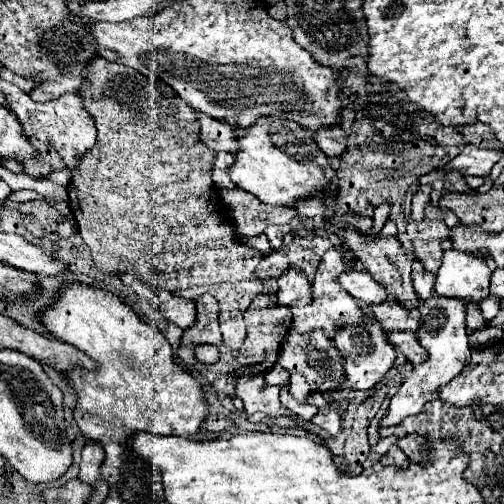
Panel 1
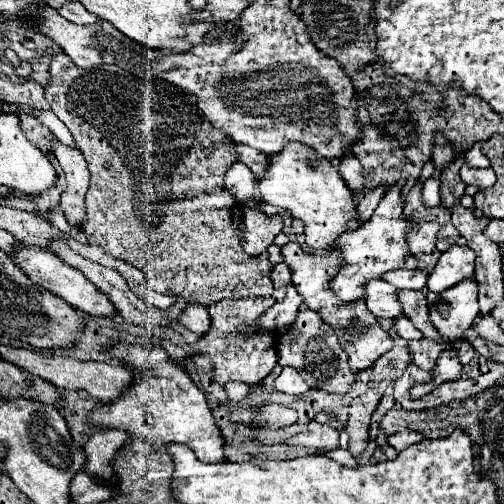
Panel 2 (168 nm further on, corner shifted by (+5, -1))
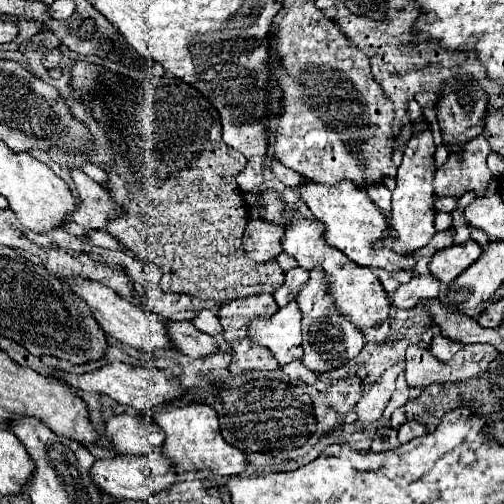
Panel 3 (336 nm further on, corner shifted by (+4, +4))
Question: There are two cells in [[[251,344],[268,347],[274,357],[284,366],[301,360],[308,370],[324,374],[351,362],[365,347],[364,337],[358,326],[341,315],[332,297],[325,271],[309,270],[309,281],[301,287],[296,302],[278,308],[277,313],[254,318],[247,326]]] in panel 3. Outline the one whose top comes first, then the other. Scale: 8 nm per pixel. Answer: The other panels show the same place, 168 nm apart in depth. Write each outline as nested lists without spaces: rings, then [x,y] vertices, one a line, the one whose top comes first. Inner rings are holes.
[[[321,268],[309,270],[309,281],[301,287],[296,302],[301,312],[302,330],[302,364],[308,370],[317,374],[324,374],[346,363],[351,362],[365,347],[364,337],[361,335],[358,326],[341,315],[334,298],[332,297],[325,271]]]
[[[295,302],[278,308],[277,313],[254,318],[247,333],[251,344],[268,347],[281,366],[302,360],[301,312]]]

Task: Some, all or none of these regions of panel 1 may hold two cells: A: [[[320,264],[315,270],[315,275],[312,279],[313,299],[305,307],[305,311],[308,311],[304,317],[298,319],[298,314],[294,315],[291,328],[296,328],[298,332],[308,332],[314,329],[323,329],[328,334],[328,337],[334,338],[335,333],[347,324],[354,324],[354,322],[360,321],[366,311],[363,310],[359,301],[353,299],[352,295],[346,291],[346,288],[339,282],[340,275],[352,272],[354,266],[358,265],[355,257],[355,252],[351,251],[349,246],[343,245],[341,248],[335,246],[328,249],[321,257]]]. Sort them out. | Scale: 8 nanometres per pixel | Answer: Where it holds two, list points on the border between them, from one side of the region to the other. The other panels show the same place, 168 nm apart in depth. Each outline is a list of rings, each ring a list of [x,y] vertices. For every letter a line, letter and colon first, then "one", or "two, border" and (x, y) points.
A: one

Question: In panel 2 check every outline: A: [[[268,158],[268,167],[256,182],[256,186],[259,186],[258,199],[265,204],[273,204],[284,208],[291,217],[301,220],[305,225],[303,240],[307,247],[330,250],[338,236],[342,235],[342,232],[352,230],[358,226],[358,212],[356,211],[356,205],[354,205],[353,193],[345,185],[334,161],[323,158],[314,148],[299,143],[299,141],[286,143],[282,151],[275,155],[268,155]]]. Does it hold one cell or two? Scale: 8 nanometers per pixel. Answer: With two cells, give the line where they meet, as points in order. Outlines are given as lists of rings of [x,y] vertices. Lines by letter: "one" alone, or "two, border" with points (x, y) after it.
A: one

